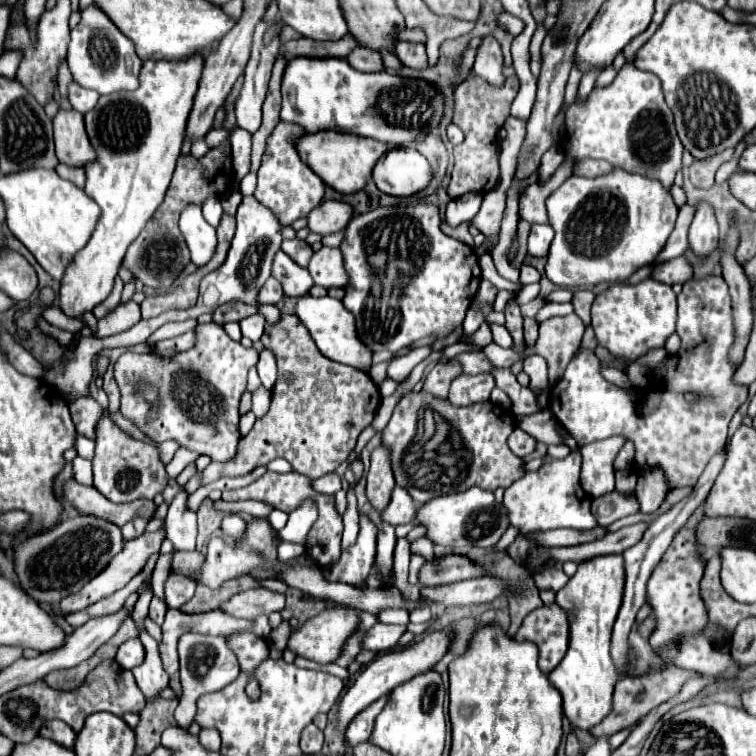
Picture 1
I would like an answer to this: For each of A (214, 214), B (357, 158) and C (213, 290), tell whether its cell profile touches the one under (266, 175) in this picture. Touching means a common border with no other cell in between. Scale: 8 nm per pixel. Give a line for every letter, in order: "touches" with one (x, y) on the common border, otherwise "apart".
A: apart
B: touches (306, 163)
C: touches (269, 209)

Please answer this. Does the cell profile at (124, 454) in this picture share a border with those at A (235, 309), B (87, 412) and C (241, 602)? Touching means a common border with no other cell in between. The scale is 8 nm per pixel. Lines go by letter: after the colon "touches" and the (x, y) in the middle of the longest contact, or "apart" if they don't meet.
A: apart
B: touches (96, 425)
C: apart

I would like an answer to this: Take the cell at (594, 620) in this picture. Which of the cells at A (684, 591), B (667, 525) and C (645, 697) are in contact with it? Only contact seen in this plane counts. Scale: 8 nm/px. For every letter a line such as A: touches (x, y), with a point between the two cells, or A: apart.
A: apart
B: touches (616, 616)
C: touches (612, 707)

